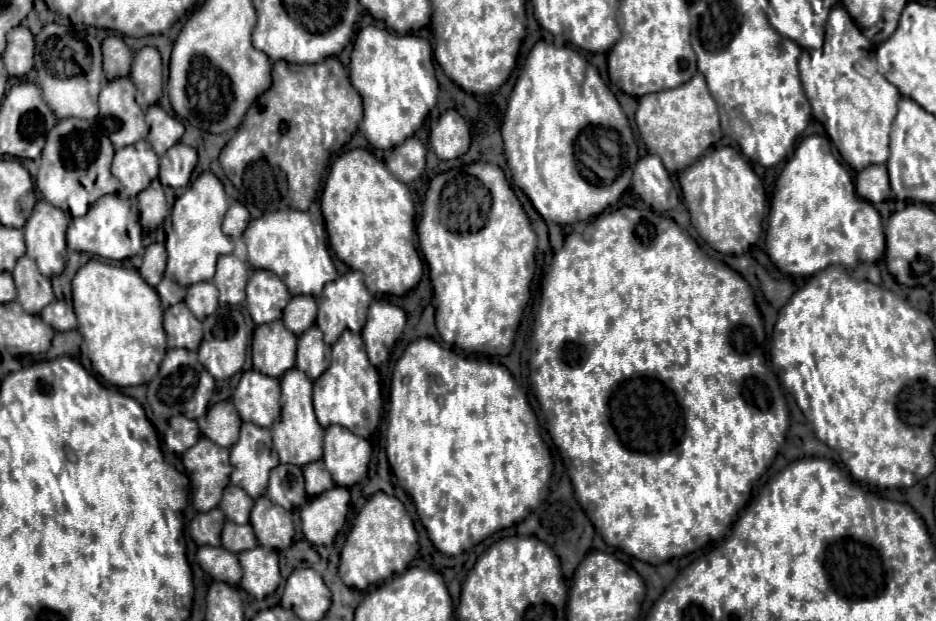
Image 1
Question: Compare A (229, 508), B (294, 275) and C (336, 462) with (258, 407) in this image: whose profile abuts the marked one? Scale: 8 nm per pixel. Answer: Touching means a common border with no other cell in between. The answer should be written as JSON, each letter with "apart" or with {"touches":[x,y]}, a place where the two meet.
{"A":"apart","B":"apart","C":"apart"}

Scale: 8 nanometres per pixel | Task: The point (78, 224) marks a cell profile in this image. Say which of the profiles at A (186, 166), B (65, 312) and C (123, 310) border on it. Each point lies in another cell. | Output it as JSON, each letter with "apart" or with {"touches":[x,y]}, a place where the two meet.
{"A":"apart","B":"apart","C":{"touches":[107,261]}}

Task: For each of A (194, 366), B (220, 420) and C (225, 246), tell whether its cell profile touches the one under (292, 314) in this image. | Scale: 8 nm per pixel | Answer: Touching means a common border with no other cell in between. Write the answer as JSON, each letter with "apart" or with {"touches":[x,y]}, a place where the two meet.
{"A":"apart","B":"apart","C":"apart"}

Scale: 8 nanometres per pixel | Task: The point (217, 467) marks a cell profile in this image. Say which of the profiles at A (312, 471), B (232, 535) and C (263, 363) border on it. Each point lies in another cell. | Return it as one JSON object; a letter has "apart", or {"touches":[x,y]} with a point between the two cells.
{"A":"apart","B":"apart","C":"apart"}

